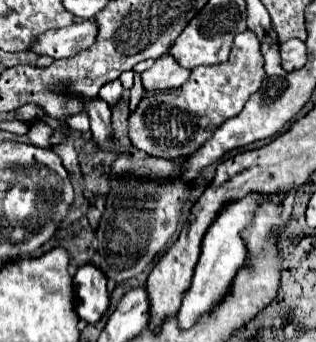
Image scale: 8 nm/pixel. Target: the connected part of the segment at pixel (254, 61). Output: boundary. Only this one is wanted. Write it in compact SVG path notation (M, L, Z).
M252 31L234 35L230 57L226 63L196 67L184 87L172 95L158 95L142 99L136 113L130 115L130 141L136 149L164 159L176 159L192 155L214 131L226 121L236 117L244 103L262 87L264 57L260 53L260 41Z

